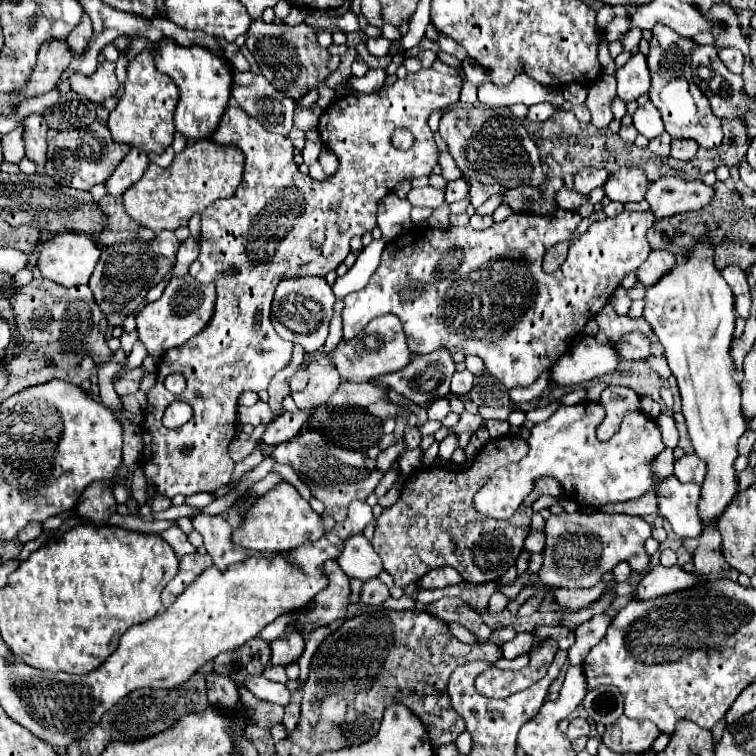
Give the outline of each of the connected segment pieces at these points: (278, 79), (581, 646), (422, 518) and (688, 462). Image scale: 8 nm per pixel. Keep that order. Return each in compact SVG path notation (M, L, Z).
M257 18L251 22L247 30L245 46L257 58L261 74L275 88L279 88L279 92L283 92L293 100L303 98L311 88L323 82L339 66L339 56L331 56L325 48L321 48L317 44L315 30L309 28L305 22L297 26L287 26L283 22L267 24L261 18Z
M597 614L591 620L579 624L573 634L575 634L575 644L567 650L571 664L581 664L589 650L605 636L605 630L609 628L611 618L605 614Z
M505 436L505 438L489 440L467 472L425 468L425 470L411 474L405 480L399 500L391 508L385 508L383 514L379 516L377 526L375 526L375 538L371 542L375 552L383 560L383 568L393 576L395 586L405 588L409 582L417 582L427 572L441 568L441 566L455 568L463 576L465 582L485 584L485 582L501 578L515 564L519 552L523 550L523 542L529 536L531 504L521 504L519 512L515 516L511 516L511 520L481 518L481 516L477 516L475 508L471 506L471 490L479 490L499 466L509 464L509 462L519 462L527 452L529 452L529 444L525 440L521 440L517 436Z
M685 454L683 458L679 458L675 462L675 476L681 482L693 482L693 484L703 484L703 476L705 476L705 468L703 462L695 456L695 454Z

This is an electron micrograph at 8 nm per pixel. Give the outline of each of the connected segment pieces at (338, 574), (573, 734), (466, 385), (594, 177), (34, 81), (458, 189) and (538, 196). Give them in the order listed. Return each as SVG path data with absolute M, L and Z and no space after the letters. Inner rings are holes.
M329 560L325 564L325 574L329 578L329 584L325 592L317 594L313 604L313 612L307 616L301 616L299 620L299 632L309 634L315 626L323 626L329 622L335 622L345 616L345 608L349 604L349 578L347 574L339 568L335 560ZM315 620L315 622L313 622Z
M575 718L571 720L569 724L569 730L567 730L567 738L569 740L575 740L579 736L587 736L589 734L589 728L591 728L591 722L587 718Z
M469 370L455 372L455 376L451 380L451 394L465 396L471 390L471 384L473 384L473 374Z
M595 166L581 168L575 174L575 190L581 194L589 194L593 188L603 186L607 182L607 176L609 174L605 172L605 168L595 168Z
M49 40L39 48L37 66L33 68L33 76L27 82L27 88L21 90L23 96L39 96L57 84L63 70L69 68L75 54L69 48L67 40Z
M463 178L453 180L453 182L449 182L449 184L447 184L445 202L453 204L453 202L457 202L457 200L463 200L463 198L467 196L467 192L469 192L469 184L467 184Z
M549 176L541 188L531 186L519 186L513 190L507 190L503 196L503 202L507 202L513 212L535 212L535 214L551 214L557 208L555 192L563 186L561 178Z

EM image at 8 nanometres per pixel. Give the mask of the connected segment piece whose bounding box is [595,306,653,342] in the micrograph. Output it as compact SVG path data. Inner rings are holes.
M607 306L605 310L601 310L601 312L595 316L595 320L599 322L599 328L603 330L603 334L607 336L609 342L619 342L619 340L621 340L627 332L631 332L631 330L647 332L647 336L653 336L651 326L649 326L649 323L645 322L643 318L633 320L633 318L629 318L629 316L619 316L619 314L615 314L615 310L609 308L609 306Z

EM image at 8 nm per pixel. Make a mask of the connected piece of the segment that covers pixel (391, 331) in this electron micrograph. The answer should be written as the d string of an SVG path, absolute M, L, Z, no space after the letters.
M381 316L381 318L373 318L365 330L361 334L357 334L351 340L341 340L331 352L325 354L331 364L337 368L339 376L345 382L367 382L371 378L383 376L383 374L391 374L401 370L403 366L409 364L411 354L407 352L407 342L405 342L405 334L403 334L403 326L399 322L397 316Z

